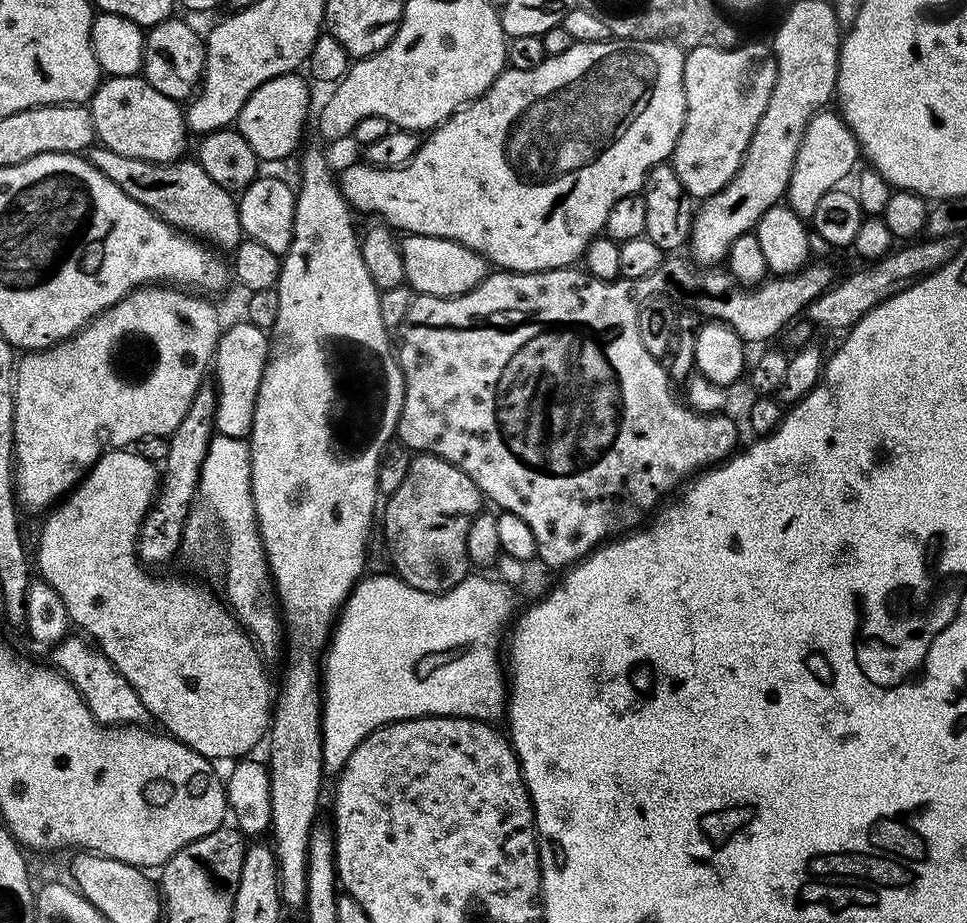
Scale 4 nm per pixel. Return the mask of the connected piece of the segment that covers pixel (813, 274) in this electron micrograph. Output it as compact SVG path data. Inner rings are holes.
M680 254L665 257L664 261L670 264L670 270L674 270L672 276L688 278L695 291L704 291L709 312L718 314L717 319L730 325L736 334L740 333L740 328L748 328L748 338L744 342L748 346L756 346L763 340L772 340L780 331L784 332L807 309L811 300L827 292L834 284L830 265L822 264L826 262L809 262L799 272L790 276L773 275L765 279L755 290L749 290L737 283L731 273L723 267L710 266L698 273L695 272L695 263L687 257L682 257Z

